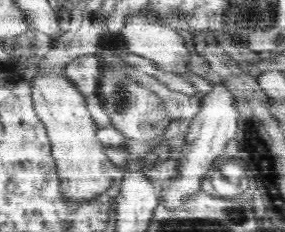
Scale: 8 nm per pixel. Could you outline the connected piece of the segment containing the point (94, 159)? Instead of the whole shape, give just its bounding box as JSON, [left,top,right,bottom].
[32,76,128,207]

